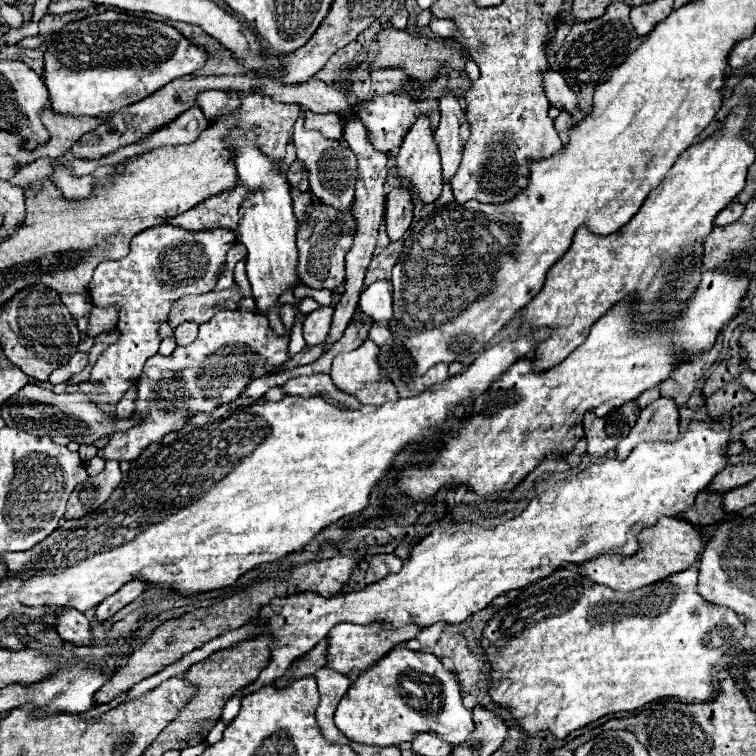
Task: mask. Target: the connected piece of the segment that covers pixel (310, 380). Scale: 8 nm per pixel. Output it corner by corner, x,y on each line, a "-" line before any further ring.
311,374
311,376
291,378
287,384
283,384
283,392
285,394
297,394
297,396
315,396
315,394
319,394
325,400
329,400
333,404
339,404
339,406
349,406
349,408
361,406
355,398
351,398
349,394
335,388
329,374

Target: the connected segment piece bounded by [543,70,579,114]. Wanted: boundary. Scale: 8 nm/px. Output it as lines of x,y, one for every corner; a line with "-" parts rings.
555,70
545,72
543,86
545,86
549,102
555,108
565,110
569,114
575,114
579,110
577,108
577,96
575,96
575,92
571,92
571,88
567,88
567,84
563,82
563,76
559,72
555,72

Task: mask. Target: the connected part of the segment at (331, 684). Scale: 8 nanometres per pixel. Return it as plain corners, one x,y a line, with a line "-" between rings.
327,666
319,668
315,672
315,678
319,684
319,694
321,694
321,702
315,712
315,718
323,732
323,738
329,740
331,744
349,744
349,740
337,730
337,726
333,722
333,712
335,712
339,700
343,698
343,694
347,692
351,680
339,672
333,672

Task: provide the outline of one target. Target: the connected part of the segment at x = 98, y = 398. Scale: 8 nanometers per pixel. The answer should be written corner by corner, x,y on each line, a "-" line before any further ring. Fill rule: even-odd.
159,224
135,234
125,258
101,262
93,272
89,296
95,306
119,308
117,330
121,332
121,338
103,352
103,358
97,358
91,366
91,378
87,382
71,384
67,392
83,392
91,396
95,406
117,404
139,378
147,358
157,354
157,328
167,321
167,312
173,302
185,294
209,292
217,282
217,272
233,242
235,232
231,230
187,232
171,224
-
99,360
103,360
101,366
107,366
107,370
99,368

